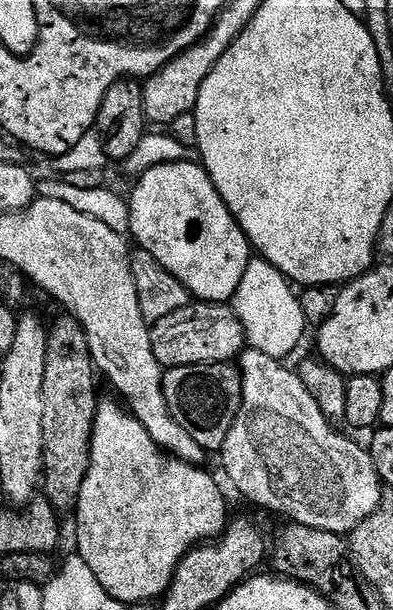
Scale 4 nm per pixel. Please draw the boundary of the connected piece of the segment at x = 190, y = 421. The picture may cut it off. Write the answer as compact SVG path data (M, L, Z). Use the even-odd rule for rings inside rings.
M226 362L164 369L163 392L173 420L177 420L201 448L208 452L222 451L231 426L243 407L243 377L238 369Z

